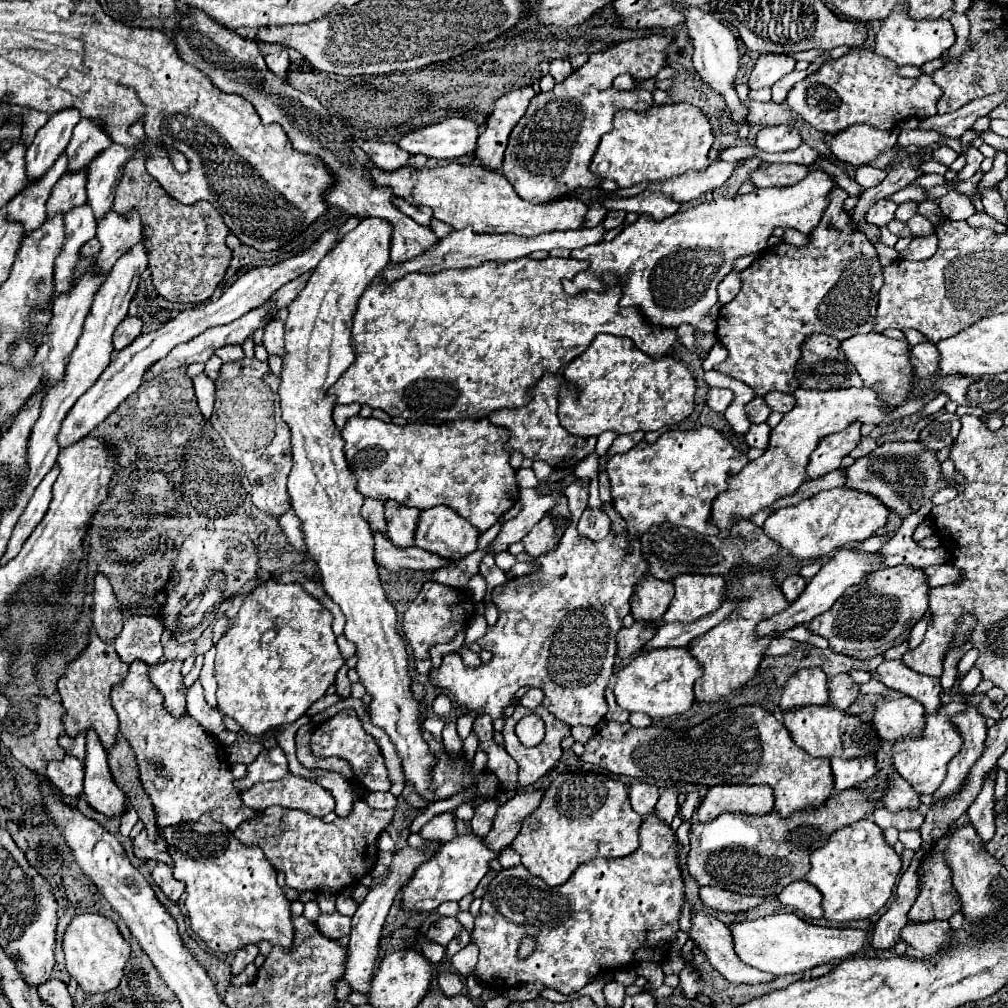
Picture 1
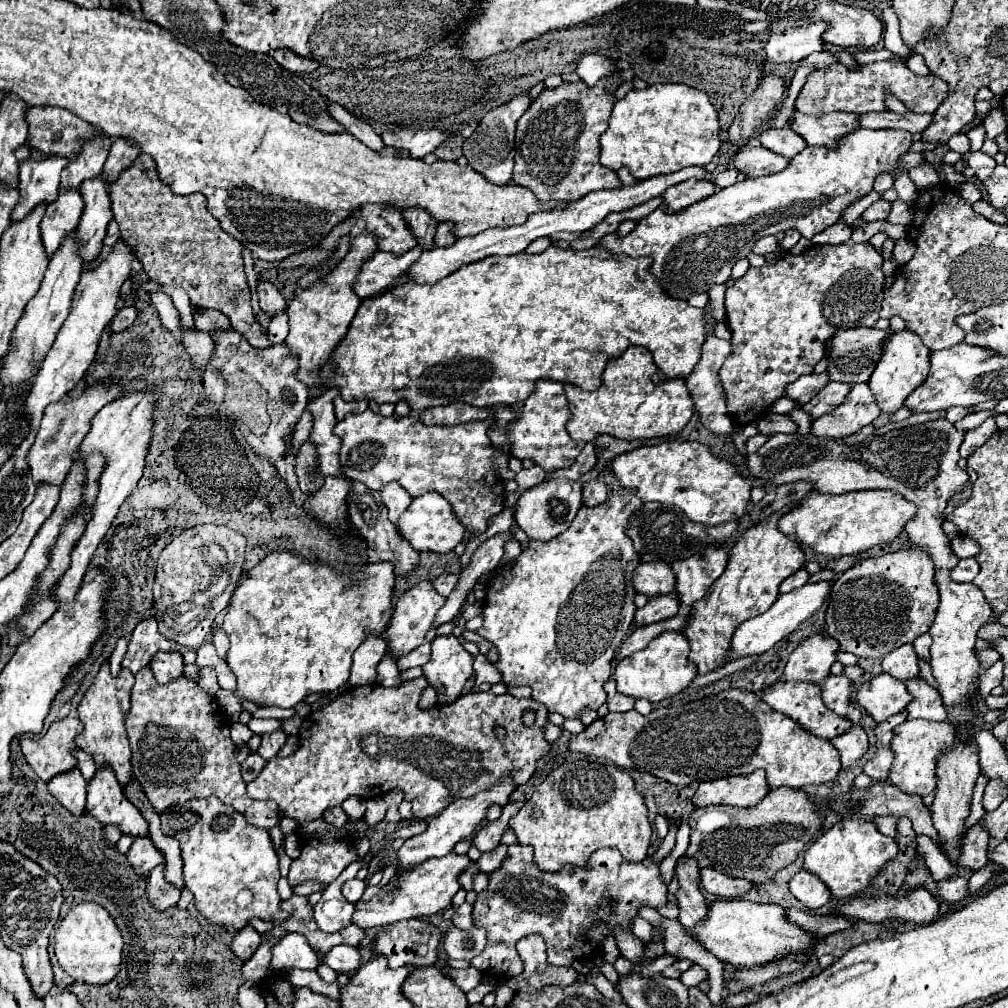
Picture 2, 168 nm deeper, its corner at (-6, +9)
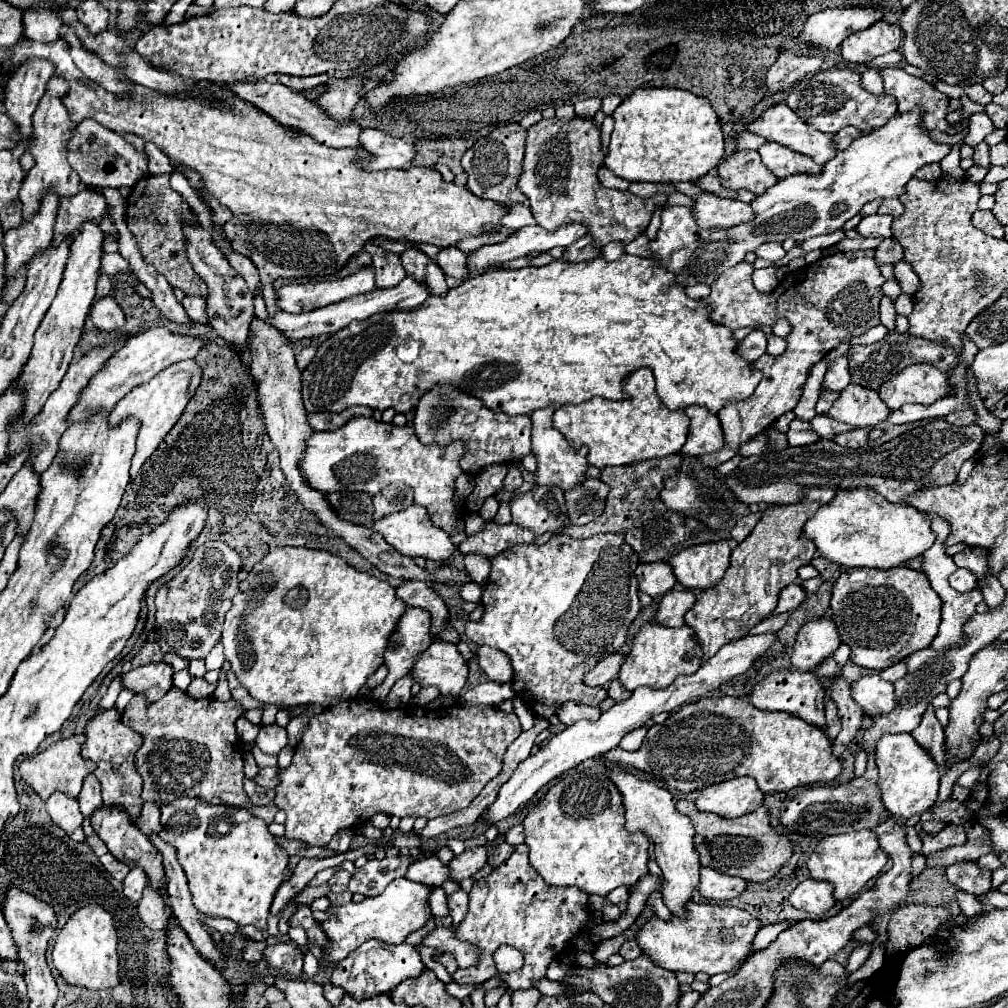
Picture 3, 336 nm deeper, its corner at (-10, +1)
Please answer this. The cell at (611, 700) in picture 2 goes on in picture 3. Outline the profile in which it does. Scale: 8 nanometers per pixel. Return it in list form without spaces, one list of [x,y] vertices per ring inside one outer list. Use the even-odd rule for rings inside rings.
[[[615,678],[615,680],[611,680],[611,684],[609,684],[609,688],[607,688],[607,694],[615,700],[615,702],[621,702],[621,700],[625,700],[625,698],[629,698],[629,690],[627,688],[623,688],[623,684]]]

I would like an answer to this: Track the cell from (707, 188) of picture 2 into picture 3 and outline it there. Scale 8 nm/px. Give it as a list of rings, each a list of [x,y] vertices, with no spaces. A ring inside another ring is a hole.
[[[703,194],[695,198],[693,216],[703,230],[713,228],[731,228],[755,218],[755,212],[749,204],[741,200],[723,200],[713,194]]]

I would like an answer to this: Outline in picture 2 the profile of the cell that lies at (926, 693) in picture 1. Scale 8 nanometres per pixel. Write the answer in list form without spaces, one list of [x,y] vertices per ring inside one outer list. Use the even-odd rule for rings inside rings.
[[[925,678],[905,680],[905,686],[913,694],[913,702],[907,706],[909,718],[927,718],[927,720],[945,720],[947,718],[939,692]]]

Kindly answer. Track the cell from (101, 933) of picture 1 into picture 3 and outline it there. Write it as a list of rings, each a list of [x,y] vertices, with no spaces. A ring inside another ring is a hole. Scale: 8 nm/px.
[[[99,904],[83,906],[79,912],[75,912],[61,928],[53,946],[53,964],[65,982],[73,986],[83,986],[89,990],[105,990],[117,986],[117,962],[117,932],[113,926],[113,916]]]

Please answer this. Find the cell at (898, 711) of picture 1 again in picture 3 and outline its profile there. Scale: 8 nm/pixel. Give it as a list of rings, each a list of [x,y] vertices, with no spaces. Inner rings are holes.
[[[871,674],[855,680],[851,684],[851,696],[869,716],[887,714],[895,708],[893,684],[885,682],[879,674]]]

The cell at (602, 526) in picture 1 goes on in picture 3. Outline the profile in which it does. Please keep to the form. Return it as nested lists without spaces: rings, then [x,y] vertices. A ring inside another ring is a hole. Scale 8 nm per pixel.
[[[585,478],[579,486],[565,490],[569,524],[583,526],[599,518],[605,510],[607,494],[609,494],[609,486],[603,480],[595,480],[595,478]]]

